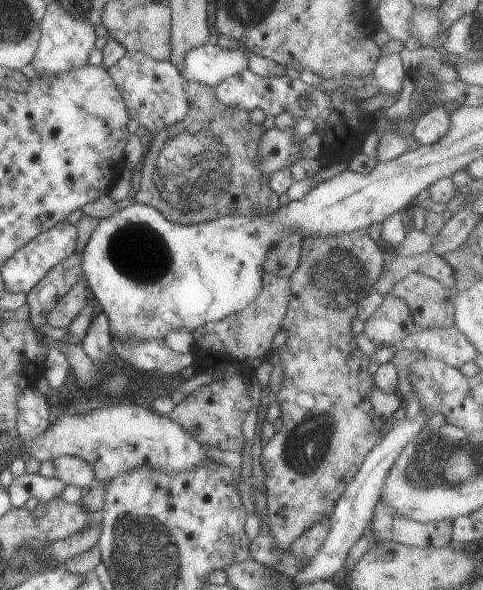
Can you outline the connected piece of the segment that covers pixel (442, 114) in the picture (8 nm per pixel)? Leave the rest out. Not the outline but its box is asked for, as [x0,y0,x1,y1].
[411,106,450,146]

